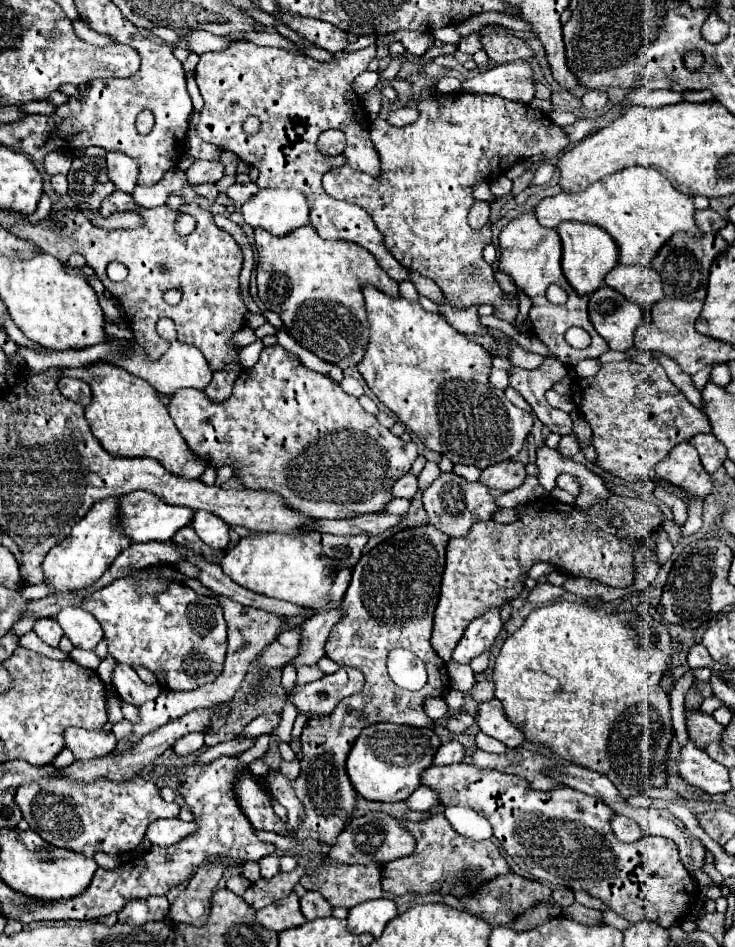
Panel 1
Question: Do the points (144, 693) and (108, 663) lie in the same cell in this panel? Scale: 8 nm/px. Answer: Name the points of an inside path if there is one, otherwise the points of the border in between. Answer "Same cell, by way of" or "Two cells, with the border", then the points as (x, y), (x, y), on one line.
Two cells, with the border (111, 685), (112, 672), (114, 671), (114, 666), (117, 664), (117, 662)

